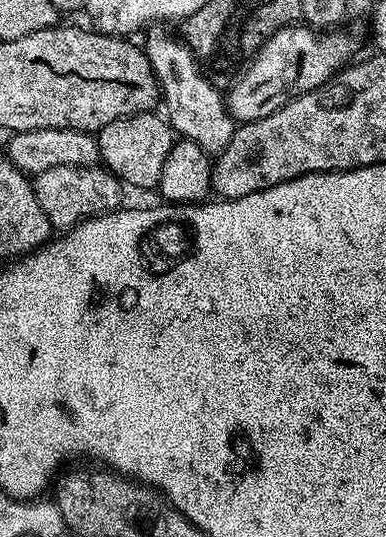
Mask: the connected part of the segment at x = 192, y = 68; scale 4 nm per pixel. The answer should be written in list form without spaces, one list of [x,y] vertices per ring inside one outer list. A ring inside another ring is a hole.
[[[153,25],[145,31],[144,42],[142,41],[142,49],[146,55],[149,64],[152,66],[154,77],[157,78],[159,93],[162,99],[163,107],[168,112],[166,113],[170,126],[175,133],[181,136],[181,139],[191,140],[196,142],[211,154],[217,154],[224,150],[224,146],[228,146],[228,142],[234,133],[236,122],[233,116],[227,112],[226,103],[221,91],[209,80],[209,77],[198,66],[198,62],[191,50],[187,47],[185,41],[179,37],[168,36],[167,32],[162,29],[161,25]]]

